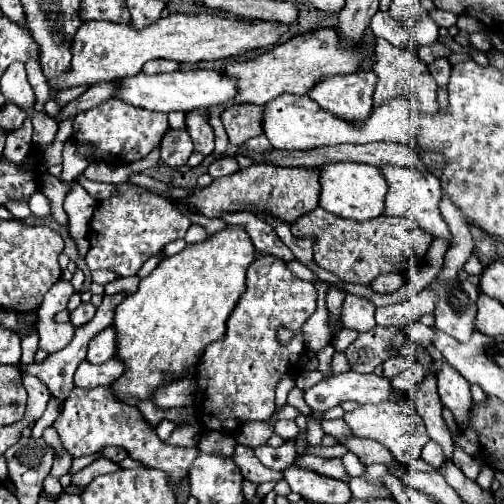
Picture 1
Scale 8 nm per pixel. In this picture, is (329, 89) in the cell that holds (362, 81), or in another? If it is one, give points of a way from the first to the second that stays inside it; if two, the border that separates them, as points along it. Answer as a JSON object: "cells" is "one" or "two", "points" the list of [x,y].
{"cells":"one","points":[[356,87]]}

